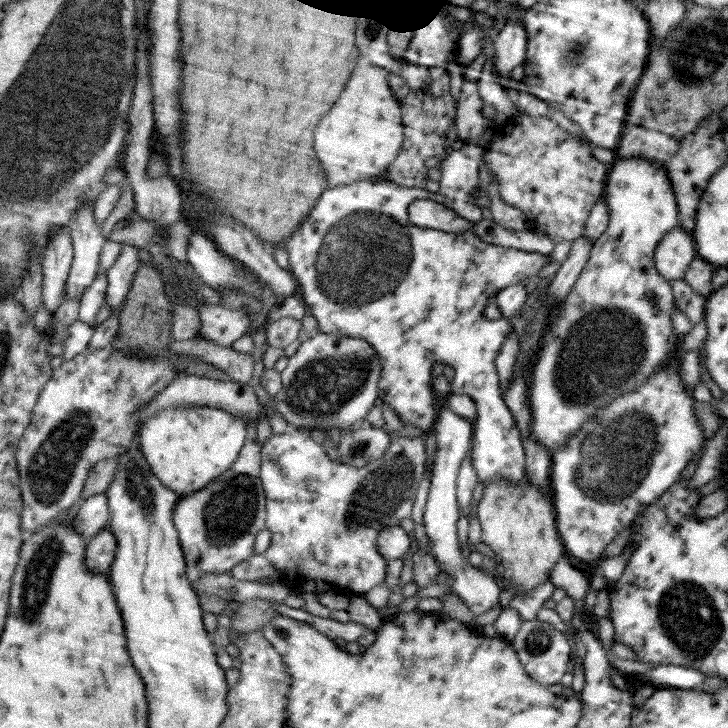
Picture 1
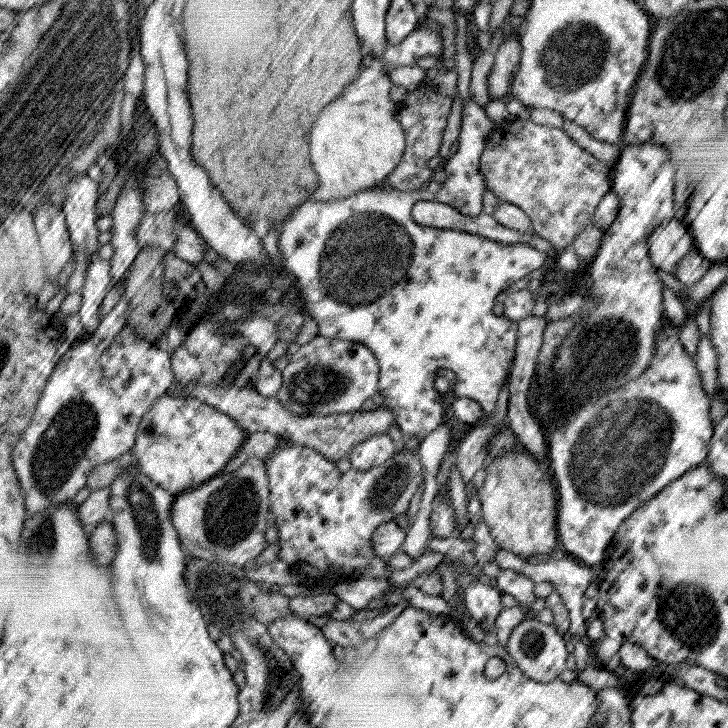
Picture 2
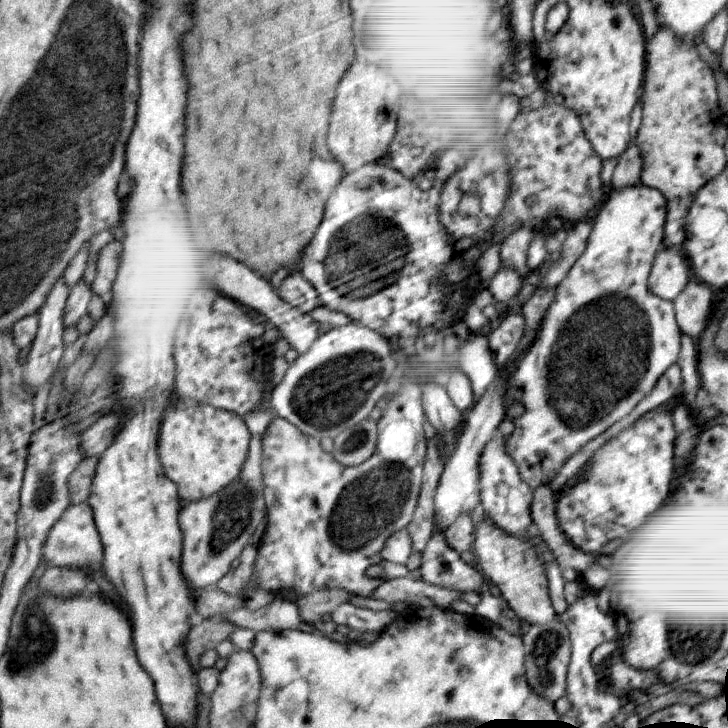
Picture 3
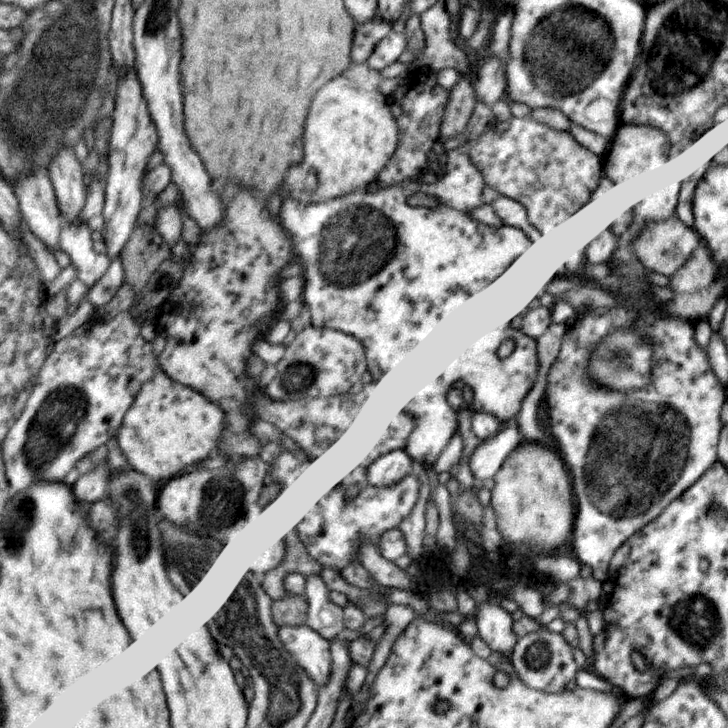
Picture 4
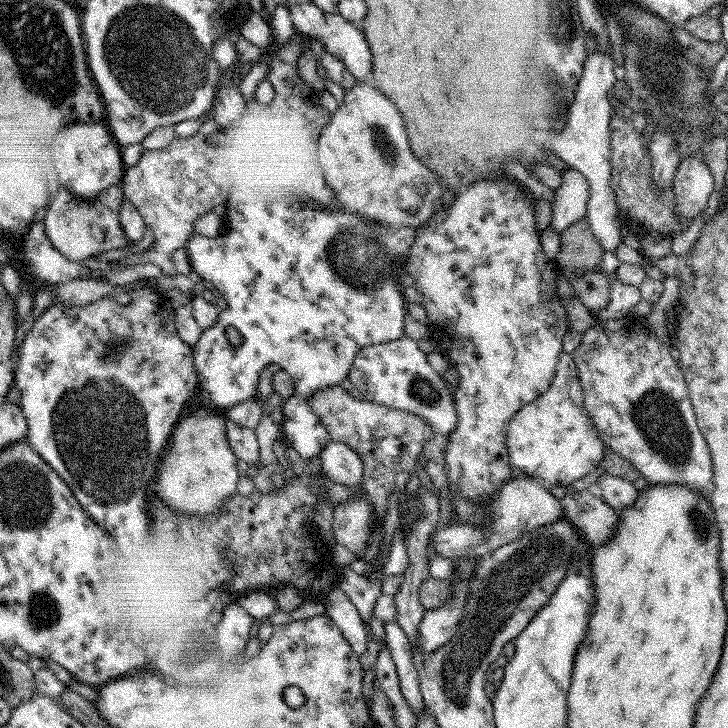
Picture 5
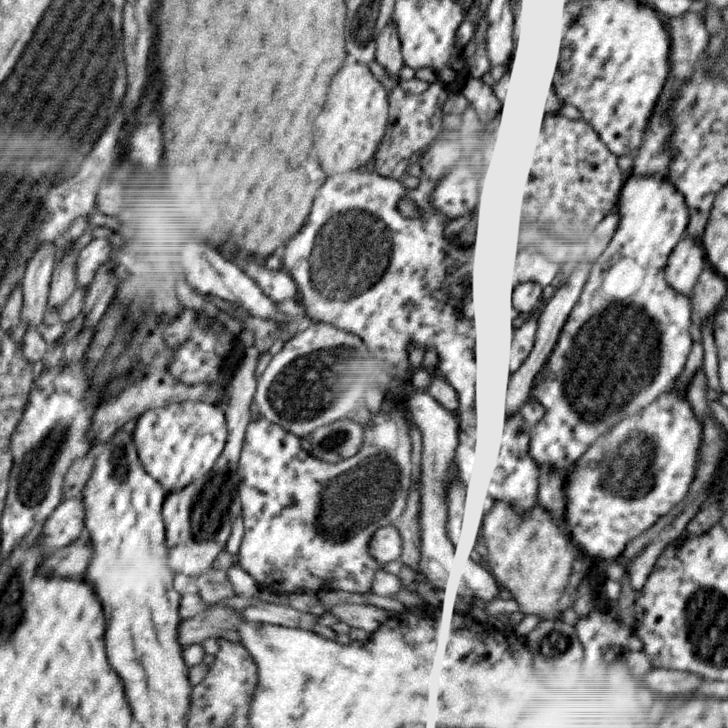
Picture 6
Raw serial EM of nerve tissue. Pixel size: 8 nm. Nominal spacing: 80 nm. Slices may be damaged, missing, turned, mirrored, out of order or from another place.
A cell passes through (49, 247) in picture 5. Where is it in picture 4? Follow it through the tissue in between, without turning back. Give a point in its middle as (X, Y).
(700, 273)

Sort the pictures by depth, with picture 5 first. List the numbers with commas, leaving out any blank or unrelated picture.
5, 4, 2, 1, 6, 3

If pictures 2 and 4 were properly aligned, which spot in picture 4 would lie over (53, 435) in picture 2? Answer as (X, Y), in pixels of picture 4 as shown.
(44, 424)

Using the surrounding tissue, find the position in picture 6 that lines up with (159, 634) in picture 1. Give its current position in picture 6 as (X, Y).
(137, 630)

